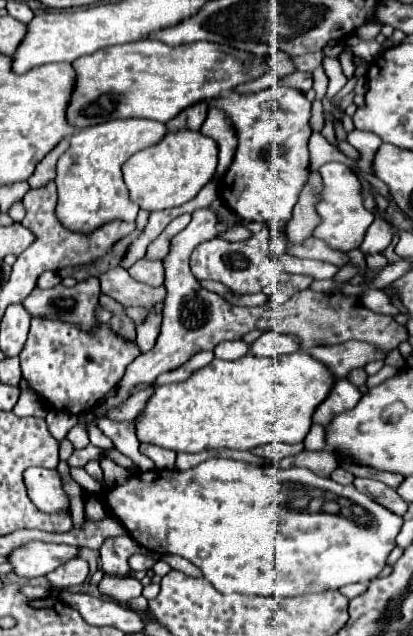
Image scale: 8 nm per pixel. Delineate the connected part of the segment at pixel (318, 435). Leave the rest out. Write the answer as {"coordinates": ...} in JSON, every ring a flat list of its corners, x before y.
{"coordinates":[[312,424,308,436,304,438,304,446,308,450,322,450,326,448,326,442,324,442,324,428,320,424]]}

